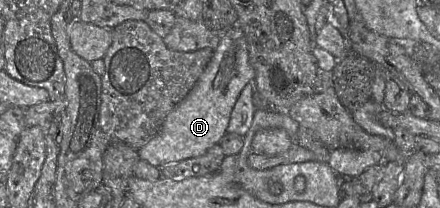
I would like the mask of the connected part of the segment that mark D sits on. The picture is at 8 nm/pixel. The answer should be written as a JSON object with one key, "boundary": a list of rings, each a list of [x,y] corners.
{"boundary":[[[235,26],[220,37],[211,60],[187,96],[167,115],[159,132],[138,149],[140,159],[161,168],[166,164],[203,155],[226,134],[233,107],[245,86],[254,82],[248,43]]]}

